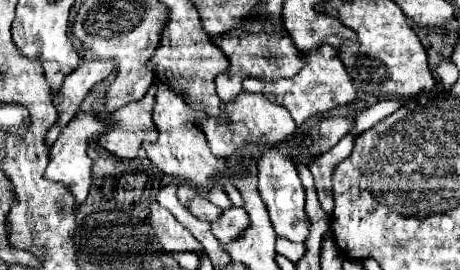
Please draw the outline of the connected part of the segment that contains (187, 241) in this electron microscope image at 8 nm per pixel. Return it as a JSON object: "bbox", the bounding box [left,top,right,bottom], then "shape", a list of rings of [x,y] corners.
{"bbox":[149,201,201,253],"shape":[[[157,201],[149,205],[151,209],[151,227],[155,229],[155,241],[161,251],[173,253],[173,251],[193,251],[201,253],[201,243]]]}

